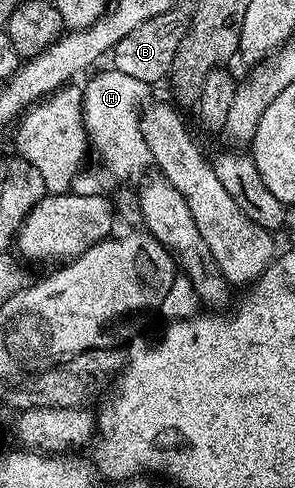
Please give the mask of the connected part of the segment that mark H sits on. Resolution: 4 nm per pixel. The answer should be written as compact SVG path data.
M113 68L94 75L83 85L82 110L89 145L109 172L120 180L136 180L151 165L149 147L142 136L140 113L149 87Z

